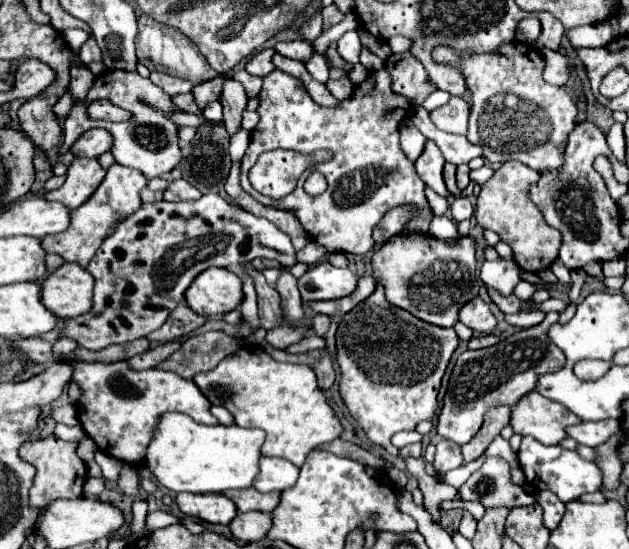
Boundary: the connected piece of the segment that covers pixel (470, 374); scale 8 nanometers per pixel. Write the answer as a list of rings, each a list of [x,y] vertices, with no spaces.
[[[547,312],[545,320],[533,328],[515,332],[495,346],[483,350],[465,350],[453,368],[449,390],[437,422],[437,434],[459,446],[467,444],[481,428],[483,416],[493,406],[513,406],[521,396],[535,388],[537,376],[557,372],[565,366],[565,354],[549,338],[547,328],[557,322],[559,312]]]

